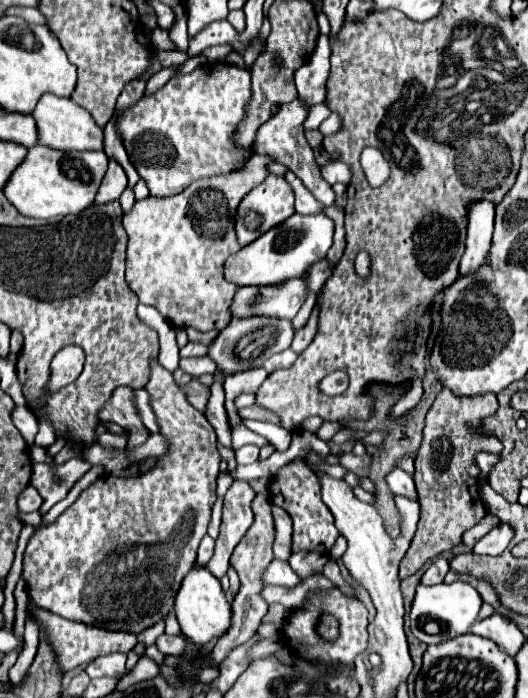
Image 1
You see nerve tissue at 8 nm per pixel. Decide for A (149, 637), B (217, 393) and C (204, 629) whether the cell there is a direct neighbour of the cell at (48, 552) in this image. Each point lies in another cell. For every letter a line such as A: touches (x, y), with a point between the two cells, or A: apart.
A: touches (153, 625)
B: touches (211, 426)
C: touches (180, 584)

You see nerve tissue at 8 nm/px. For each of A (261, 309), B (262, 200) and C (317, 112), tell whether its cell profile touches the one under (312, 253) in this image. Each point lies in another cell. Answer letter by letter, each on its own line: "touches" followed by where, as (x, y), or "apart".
A: touches (269, 284)
B: touches (269, 229)
C: apart

